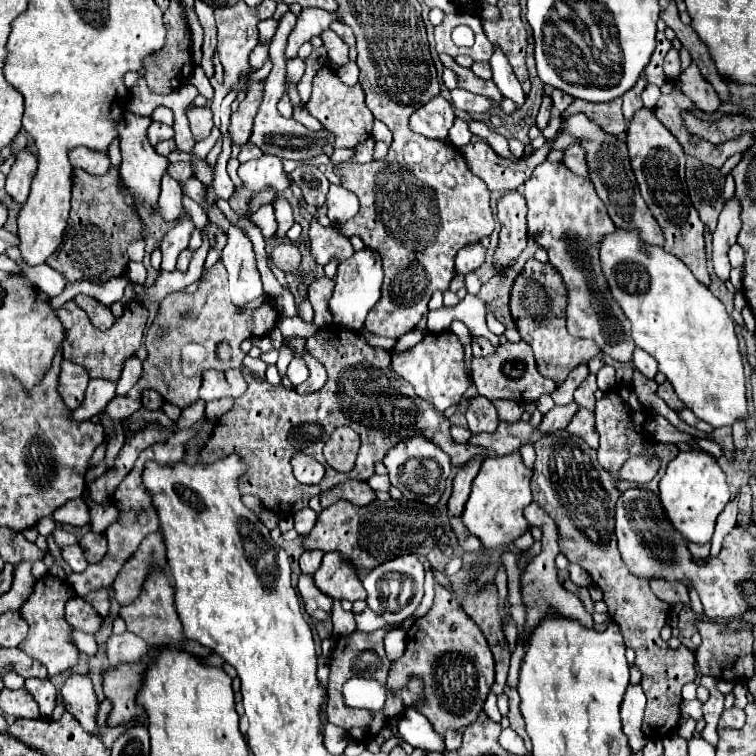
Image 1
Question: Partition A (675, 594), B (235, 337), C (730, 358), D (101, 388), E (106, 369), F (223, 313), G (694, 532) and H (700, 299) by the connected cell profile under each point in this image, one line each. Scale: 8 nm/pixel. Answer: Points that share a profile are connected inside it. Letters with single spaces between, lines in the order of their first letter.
A
B F
C H
D
E
G

